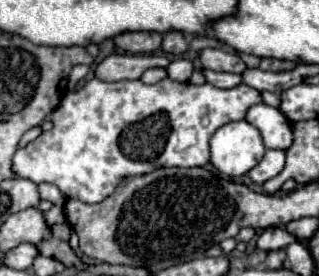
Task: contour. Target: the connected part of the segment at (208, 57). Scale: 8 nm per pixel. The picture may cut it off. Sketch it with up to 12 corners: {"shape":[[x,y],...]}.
{"shape":[[202,50],[200,62],[214,72],[244,74],[238,54]]}

